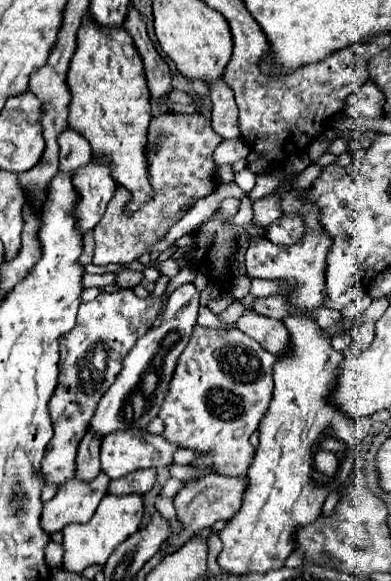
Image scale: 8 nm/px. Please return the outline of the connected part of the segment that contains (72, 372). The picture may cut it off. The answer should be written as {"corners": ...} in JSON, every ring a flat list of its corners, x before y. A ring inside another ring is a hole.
{"corners":[[122,289,114,293,100,293,94,301,80,305,76,327,60,337,58,387,48,403,54,423,54,437,46,447,42,463,46,483,62,485,76,473,78,443,88,429,88,421,96,411,100,395,104,395,104,391,116,381,124,355,132,349,132,343,136,343,136,339,140,339,140,335,144,335,144,331,152,327,164,299,166,293,160,297,148,295,146,299,140,299,132,293,132,289],[92,349,102,349,106,355,106,369,100,369,100,373,98,369,94,369]]}

